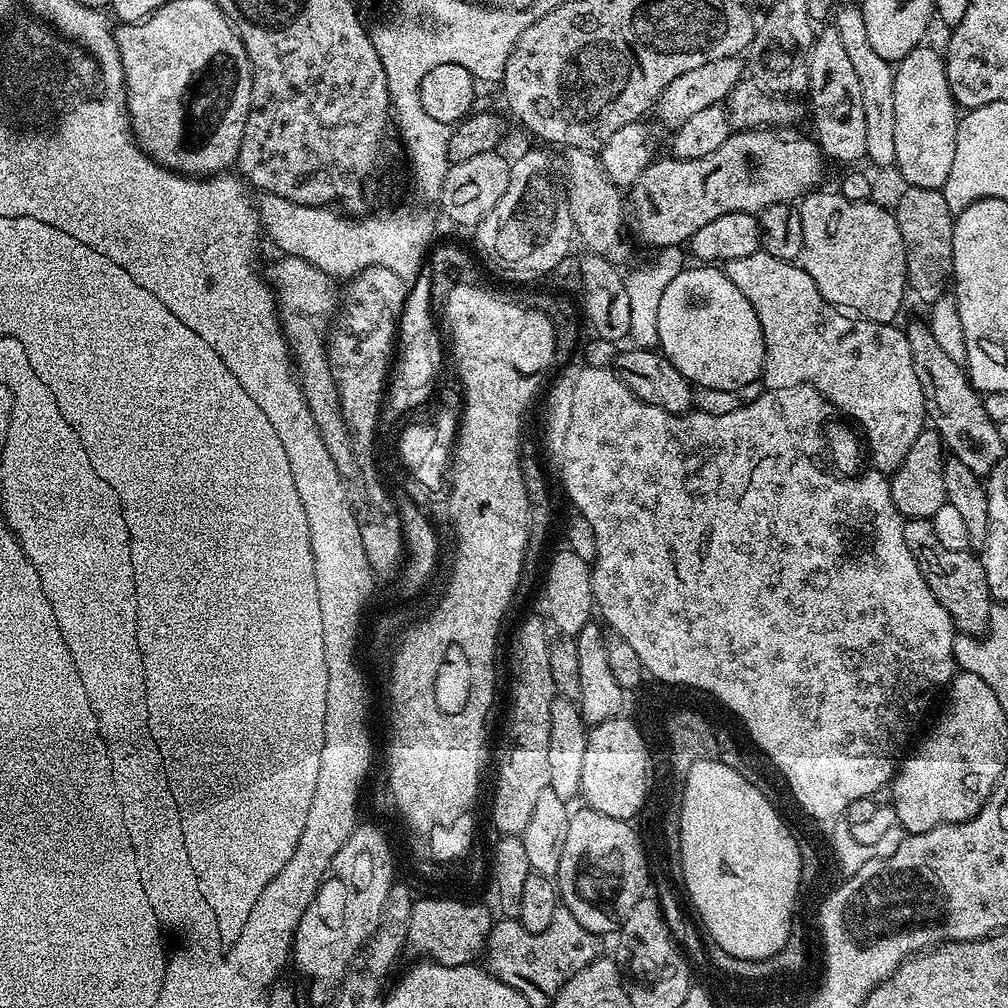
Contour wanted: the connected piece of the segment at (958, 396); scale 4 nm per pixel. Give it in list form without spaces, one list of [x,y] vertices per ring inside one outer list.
[[[923,319],[914,321],[910,326],[907,325],[906,331],[910,342],[910,358],[914,358],[914,374],[918,374],[918,382],[922,386],[924,411],[931,427],[940,435],[945,449],[955,460],[963,462],[965,466],[970,466],[974,474],[982,478],[987,477],[988,473],[994,470],[997,462],[1006,455],[1006,446],[1000,437],[998,424],[986,414],[984,396],[977,392],[975,386],[968,380],[964,365],[954,362],[954,358],[950,358],[942,351],[942,346],[938,346],[934,334]]]

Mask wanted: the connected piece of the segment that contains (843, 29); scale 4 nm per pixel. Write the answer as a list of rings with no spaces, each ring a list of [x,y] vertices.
[[[855,3],[845,8],[837,7],[834,12],[834,31],[842,38],[842,46],[846,50],[854,70],[858,73],[858,86],[862,86],[862,114],[866,114],[866,157],[873,160],[880,168],[891,169],[896,163],[894,158],[894,68],[886,58],[878,58],[874,54],[874,46],[870,46],[870,37],[866,34],[866,22],[862,22],[862,14]]]

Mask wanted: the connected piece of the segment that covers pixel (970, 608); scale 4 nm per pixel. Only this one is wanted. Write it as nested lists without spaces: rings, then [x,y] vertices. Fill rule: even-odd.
[[[905,519],[904,537],[910,554],[914,554],[914,562],[918,562],[922,578],[926,578],[926,586],[930,586],[934,598],[938,598],[938,602],[942,602],[942,606],[946,606],[952,615],[957,633],[979,637],[987,629],[994,607],[992,595],[988,593],[983,559],[968,550],[946,550],[946,546],[942,546],[934,535],[931,519]]]

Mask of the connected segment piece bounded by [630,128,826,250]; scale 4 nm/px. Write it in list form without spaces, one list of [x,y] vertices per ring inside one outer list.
[[[750,128],[747,130],[733,131],[727,138],[726,142],[722,142],[722,146],[718,146],[718,150],[714,150],[714,154],[706,154],[706,158],[690,158],[689,160],[678,160],[675,158],[667,158],[668,160],[653,159],[652,163],[646,166],[646,170],[642,170],[642,174],[638,174],[638,178],[632,183],[630,189],[630,228],[636,231],[636,236],[644,244],[649,244],[653,250],[661,250],[664,247],[683,245],[685,242],[691,241],[694,234],[698,234],[698,230],[702,230],[702,226],[706,226],[706,222],[714,222],[714,218],[722,218],[722,214],[730,214],[731,212],[750,212],[758,214],[766,206],[771,204],[791,204],[799,201],[808,195],[809,192],[817,191],[821,187],[820,179],[824,176],[824,164],[826,165],[826,157],[820,150],[820,145],[815,139],[808,140],[783,140],[782,137],[776,136],[775,131],[765,130],[763,128]]]

